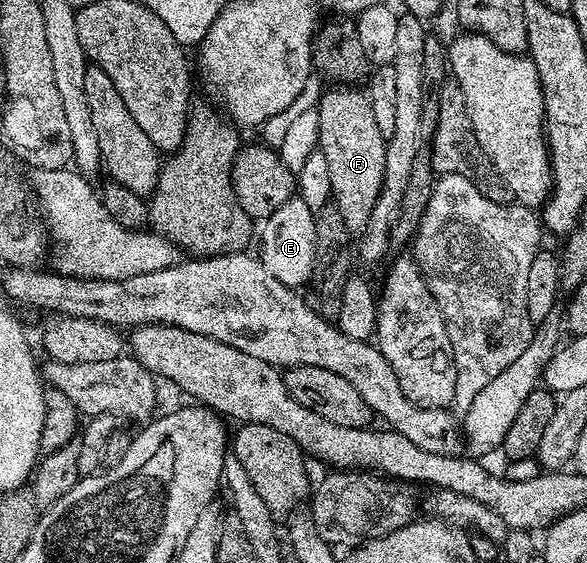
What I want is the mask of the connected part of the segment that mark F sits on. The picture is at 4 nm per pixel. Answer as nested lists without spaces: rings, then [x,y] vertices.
[[[332,86],[315,109],[320,140],[318,151],[326,157],[330,169],[331,201],[338,206],[349,233],[359,234],[370,222],[374,202],[384,189],[387,139],[374,123],[374,110],[370,110],[367,95],[359,87]]]

